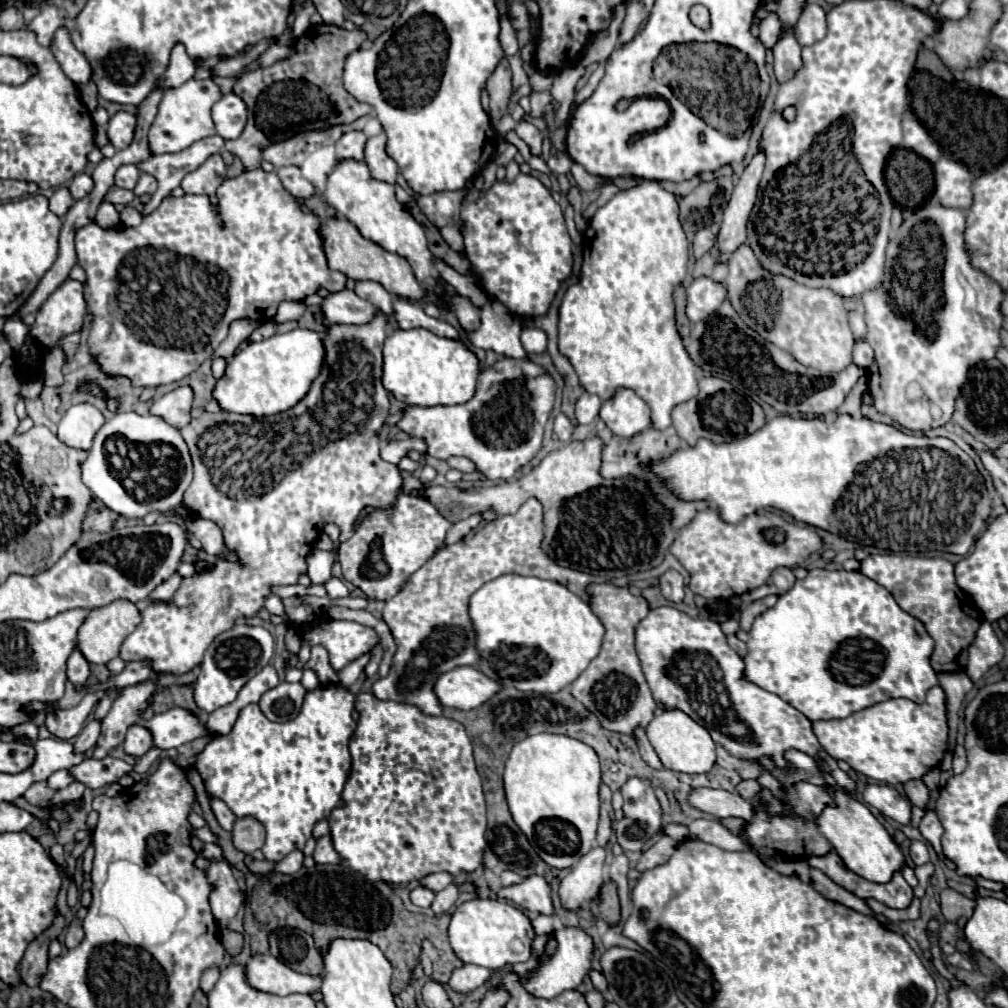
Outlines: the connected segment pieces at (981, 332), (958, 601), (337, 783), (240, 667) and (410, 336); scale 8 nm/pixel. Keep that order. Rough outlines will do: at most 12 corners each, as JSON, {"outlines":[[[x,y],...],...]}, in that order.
{"outlines":[[[930,198],[862,296],[874,406],[910,430],[952,418],[1000,348],[1004,292]],[[872,554],[860,572],[936,642],[964,672],[982,614],[946,558]],[[354,694],[248,704],[198,754],[208,796],[302,850],[342,806]],[[262,626],[218,634],[200,664],[196,706],[212,712],[270,662]],[[424,328],[384,342],[382,382],[408,406],[464,404],[480,364]]]}

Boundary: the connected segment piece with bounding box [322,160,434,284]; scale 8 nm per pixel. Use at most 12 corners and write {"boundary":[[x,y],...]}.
{"boundary":[[338,162],[322,198],[366,240],[406,258],[434,256],[422,226],[364,162]]}

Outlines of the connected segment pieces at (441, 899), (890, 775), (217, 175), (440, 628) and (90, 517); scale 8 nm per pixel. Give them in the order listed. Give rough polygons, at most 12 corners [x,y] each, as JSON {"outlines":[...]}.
{"outlines":[[[456,886],[436,892],[432,902],[434,914],[444,914],[454,908],[458,898]],[[942,688],[812,722],[820,746],[894,786],[940,764]],[[214,154],[184,176],[186,194],[212,198],[224,180],[226,164]],[[536,498],[440,548],[386,602],[380,700],[440,716],[436,678],[476,666],[470,596],[502,574],[608,582],[544,550]],[[92,500],[82,532],[108,532],[118,514]]]}

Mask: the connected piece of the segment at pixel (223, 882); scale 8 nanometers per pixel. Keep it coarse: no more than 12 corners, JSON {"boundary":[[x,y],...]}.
{"boundary":[[224,860],[204,870],[208,902],[224,928],[240,910],[244,894]]}

